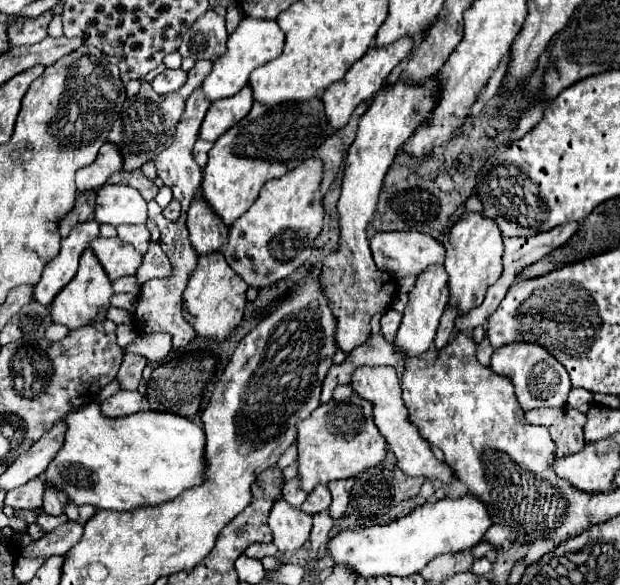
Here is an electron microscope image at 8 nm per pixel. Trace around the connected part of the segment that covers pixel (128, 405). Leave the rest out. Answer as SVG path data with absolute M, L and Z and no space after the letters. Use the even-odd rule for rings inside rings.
M119 390L115 396L101 402L101 414L109 418L121 418L121 416L135 414L141 410L141 400L143 396L139 392Z

